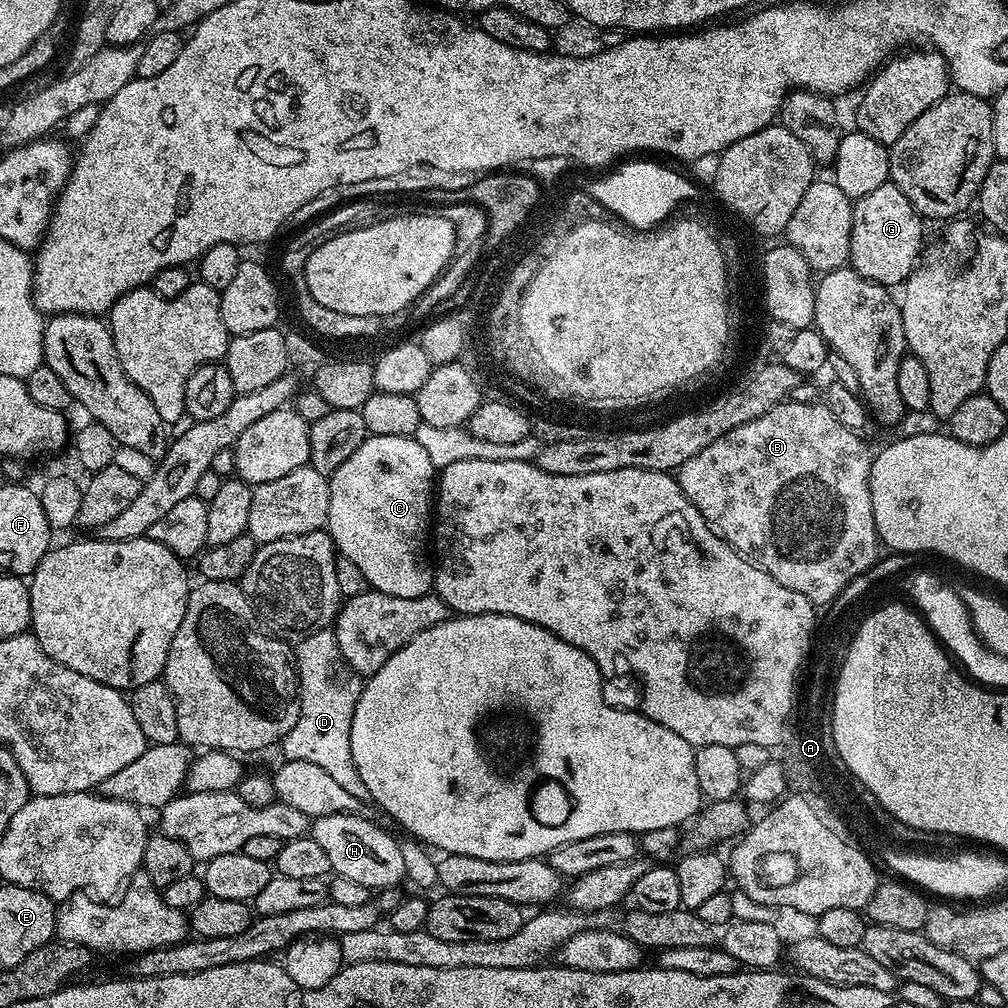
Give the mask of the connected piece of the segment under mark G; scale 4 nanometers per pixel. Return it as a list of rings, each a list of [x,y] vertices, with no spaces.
[[[891,182],[878,186],[878,190],[855,201],[852,213],[854,222],[848,255],[850,267],[875,284],[903,285],[909,274],[917,268],[926,244],[925,221],[920,213],[914,210],[906,194],[902,194],[902,190],[898,190],[898,186]]]

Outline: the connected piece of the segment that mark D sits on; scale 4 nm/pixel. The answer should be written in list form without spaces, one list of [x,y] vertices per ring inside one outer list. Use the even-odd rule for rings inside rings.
[[[323,628],[303,637],[297,644],[300,645],[295,645],[294,663],[300,698],[300,717],[283,738],[283,759],[314,762],[314,766],[326,770],[326,774],[336,779],[349,794],[354,794],[354,798],[367,801],[368,791],[350,754],[350,726],[360,697],[361,681],[351,675],[340,676],[342,661],[335,631]]]

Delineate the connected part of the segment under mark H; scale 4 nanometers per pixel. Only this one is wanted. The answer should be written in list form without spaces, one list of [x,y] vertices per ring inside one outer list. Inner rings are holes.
[[[345,814],[342,816],[318,816],[311,821],[310,834],[318,846],[322,846],[324,853],[330,858],[330,866],[335,875],[351,878],[369,890],[392,890],[396,883],[405,879],[402,860],[401,841],[395,840],[384,828],[379,828],[372,820],[367,820],[364,814]]]

